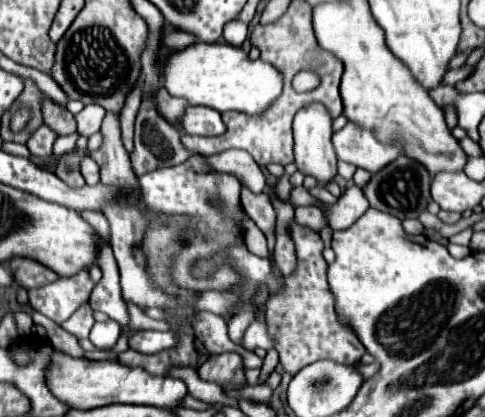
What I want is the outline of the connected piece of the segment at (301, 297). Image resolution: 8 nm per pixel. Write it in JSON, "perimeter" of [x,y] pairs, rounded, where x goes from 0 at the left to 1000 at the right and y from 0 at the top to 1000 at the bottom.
{"perimeter":[[[598,530],[594,564],[610,592],[610,645],[586,664],[581,707],[565,707],[548,727],[548,775],[557,775],[557,803],[565,803],[565,837],[577,851],[577,875],[590,894],[610,899],[623,880],[680,861],[689,871],[738,871],[755,847],[734,799],[697,765],[689,707],[676,683],[676,631],[664,616],[668,583],[656,554]]]}

